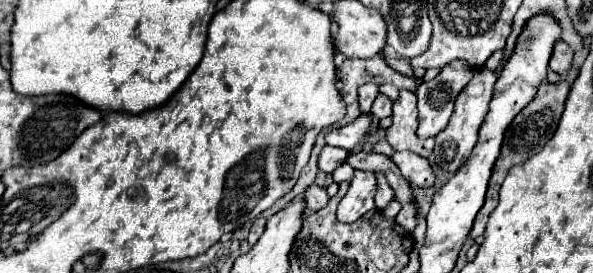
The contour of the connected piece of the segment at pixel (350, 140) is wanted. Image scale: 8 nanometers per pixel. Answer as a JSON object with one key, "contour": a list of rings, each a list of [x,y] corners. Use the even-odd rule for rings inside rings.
{"contour":[[[359,115],[353,123],[345,125],[345,127],[339,127],[339,129],[333,129],[325,135],[325,143],[329,147],[339,147],[339,149],[347,149],[351,151],[357,143],[361,143],[367,135],[367,129],[369,129],[369,115]]]}

